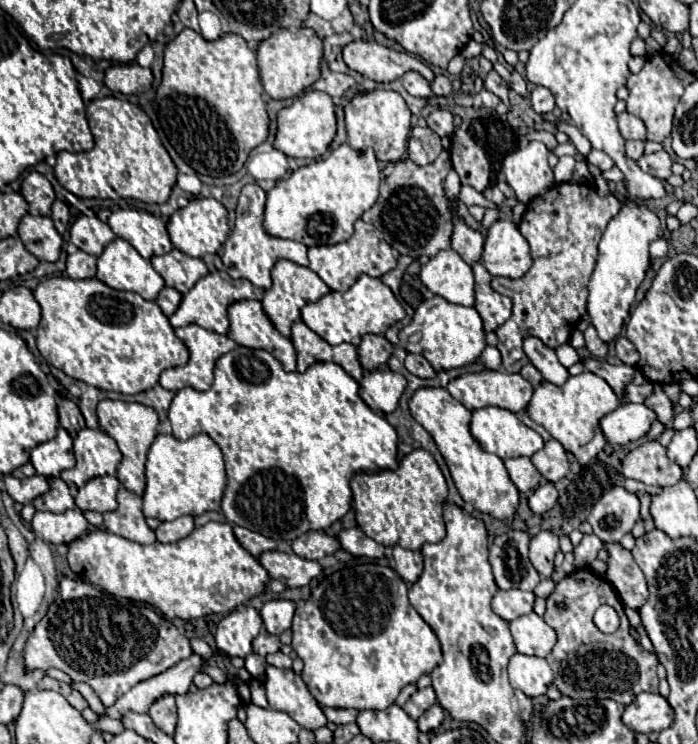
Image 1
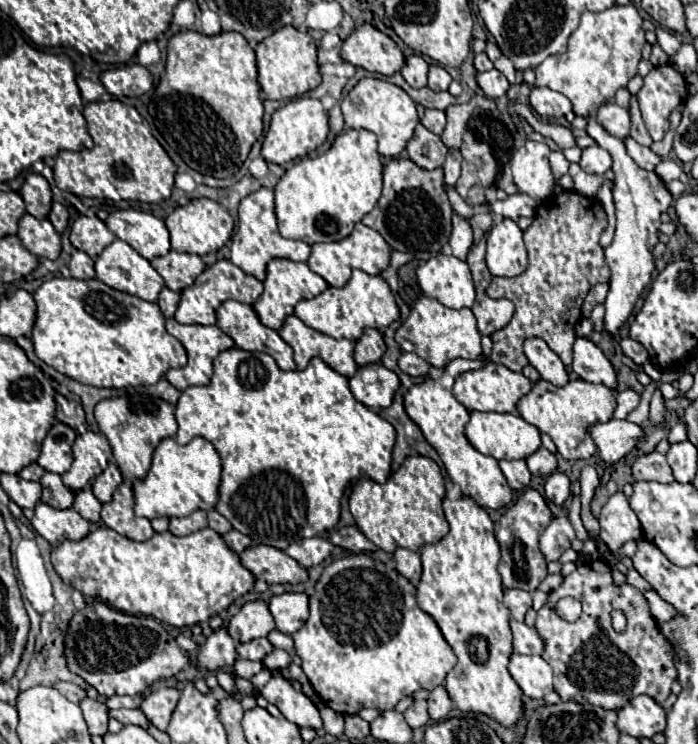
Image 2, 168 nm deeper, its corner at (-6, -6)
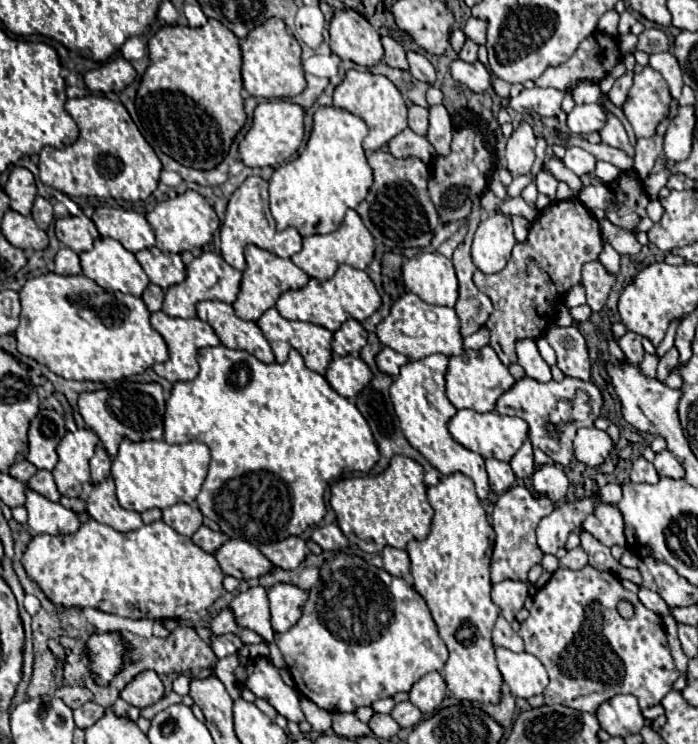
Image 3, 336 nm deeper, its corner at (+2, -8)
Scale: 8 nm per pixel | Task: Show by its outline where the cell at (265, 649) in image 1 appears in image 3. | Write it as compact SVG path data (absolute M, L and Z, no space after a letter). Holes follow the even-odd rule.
M223 634L223 636L213 636L209 640L209 646L217 658L225 658L229 654L235 654L243 644L235 634Z

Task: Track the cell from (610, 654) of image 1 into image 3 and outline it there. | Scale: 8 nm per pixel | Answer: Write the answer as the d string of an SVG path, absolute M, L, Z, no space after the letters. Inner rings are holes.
M585 566L577 572L567 568L555 570L551 580L533 596L529 618L521 624L519 636L525 642L525 652L537 656L547 668L549 686L543 692L545 704L563 704L573 710L593 714L605 700L617 694L633 694L641 708L649 708L659 704L663 696L673 688L673 682L681 676L673 664L661 616L645 608L635 592L623 588L615 574L599 572L593 566ZM621 600L633 604L633 618L619 616L617 604Z

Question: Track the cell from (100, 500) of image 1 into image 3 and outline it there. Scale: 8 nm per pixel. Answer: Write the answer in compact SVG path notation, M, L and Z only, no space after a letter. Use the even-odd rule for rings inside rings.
M97 444L95 448L95 456L89 460L89 466L91 466L91 482L93 484L99 484L101 480L105 480L111 472L111 456L107 454L107 450Z

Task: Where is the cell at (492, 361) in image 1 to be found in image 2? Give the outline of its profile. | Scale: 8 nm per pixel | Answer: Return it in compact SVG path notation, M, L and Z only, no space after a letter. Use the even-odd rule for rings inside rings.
M485 358L453 360L449 366L445 366L445 374L441 378L427 378L423 384L415 384L407 392L405 412L421 428L425 440L437 450L451 480L461 486L461 492L465 496L473 498L485 510L501 510L513 502L513 490L507 486L507 480L505 480L503 472L499 470L497 460L493 456L485 456L485 454L477 452L469 444L469 440L465 436L465 426L469 422L469 410L463 404L459 404L452 393L455 376L459 376L465 370L479 370L483 366L485 366Z

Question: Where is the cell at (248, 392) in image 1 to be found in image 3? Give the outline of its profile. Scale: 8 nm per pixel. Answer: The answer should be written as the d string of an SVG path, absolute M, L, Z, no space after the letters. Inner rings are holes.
M215 346L215 348L201 348L197 352L197 362L199 362L199 374L189 380L189 382L175 382L171 396L167 400L167 412L165 412L165 442L167 444L183 444L183 442L203 442L209 446L211 450L211 464L209 464L209 472L207 478L201 486L201 492L197 496L197 504L203 516L211 518L213 522L219 524L221 532L227 534L229 538L237 538L237 540L245 540L253 546L261 546L261 544L269 544L269 542L277 542L277 540L285 540L287 536L301 536L307 528L317 526L323 516L325 516L325 504L323 504L323 492L327 488L327 484L331 480L339 480L345 478L351 472L369 472L377 460L379 460L379 450L377 444L371 436L371 430L367 428L367 422L363 420L361 412L355 408L355 404L343 396L339 396L329 382L325 380L325 376L309 370L301 358L299 352L295 352L295 348L289 352L287 362L283 364L263 364L259 362L253 354L243 352L243 350L231 350L227 346Z

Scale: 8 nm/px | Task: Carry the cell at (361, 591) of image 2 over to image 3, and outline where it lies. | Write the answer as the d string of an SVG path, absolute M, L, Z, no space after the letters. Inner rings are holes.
M343 552L325 560L317 584L309 590L303 616L289 632L275 634L275 642L283 652L295 688L327 712L355 712L359 706L371 706L379 698L409 692L415 680L427 672L441 670L447 660L447 646L439 638L419 592L403 578L395 578L383 568L367 568L363 558Z

